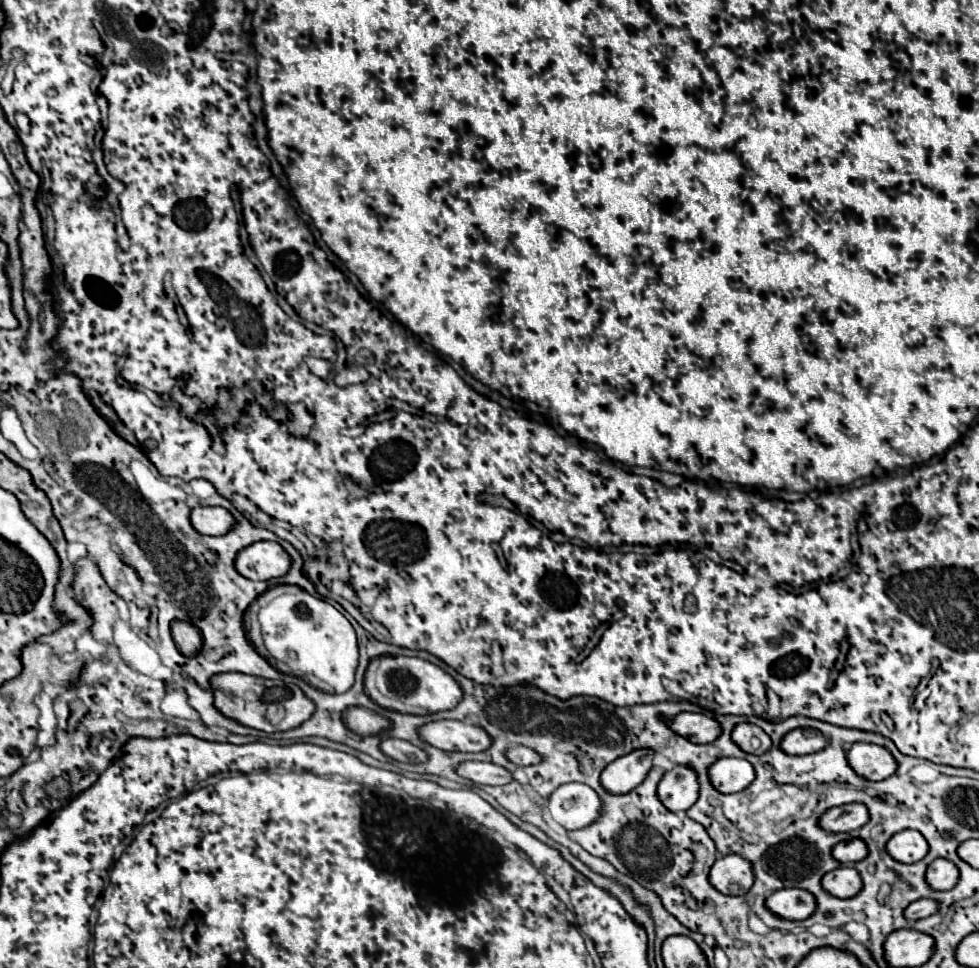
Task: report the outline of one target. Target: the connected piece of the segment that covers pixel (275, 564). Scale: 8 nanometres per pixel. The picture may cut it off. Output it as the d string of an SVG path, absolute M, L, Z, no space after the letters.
M255 542L239 552L235 568L249 580L281 578L291 568L291 556L277 542Z

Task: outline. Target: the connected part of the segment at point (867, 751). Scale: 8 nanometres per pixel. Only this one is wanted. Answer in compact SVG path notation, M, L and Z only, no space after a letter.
M855 742L847 752L851 768L867 780L885 780L897 770L893 754L885 746Z

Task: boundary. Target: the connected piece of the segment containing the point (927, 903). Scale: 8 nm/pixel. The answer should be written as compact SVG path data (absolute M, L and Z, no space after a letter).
M921 898L917 902L911 902L905 910L905 916L909 920L919 920L919 918L927 918L931 914L935 914L939 910L939 902L931 900L931 898Z

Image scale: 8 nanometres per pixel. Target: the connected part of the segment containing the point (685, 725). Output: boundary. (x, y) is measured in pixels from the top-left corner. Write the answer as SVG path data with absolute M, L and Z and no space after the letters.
M693 712L677 714L675 720L671 722L671 730L695 744L715 742L715 738L719 738L721 734L721 726L715 718L705 714L693 714Z

